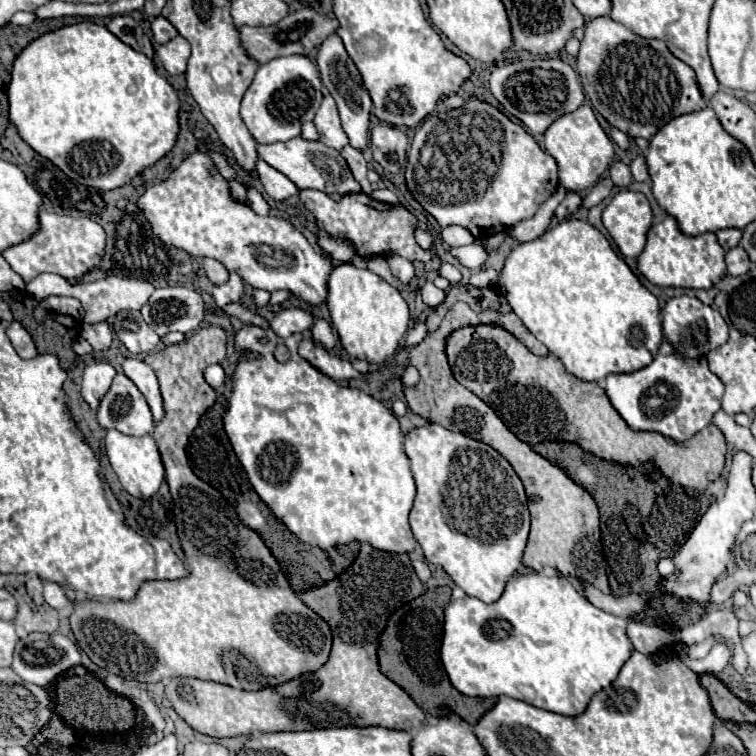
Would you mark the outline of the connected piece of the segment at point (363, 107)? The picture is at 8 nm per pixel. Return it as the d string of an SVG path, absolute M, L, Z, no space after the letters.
M331 33L319 45L317 67L319 67L319 73L321 73L323 85L329 89L329 93L333 95L333 99L337 103L337 109L339 109L339 115L341 115L341 125L343 125L343 131L349 135L349 143L355 149L363 151L369 145L367 131L369 131L369 117L371 117L371 113L369 113L371 111L371 99L369 99L369 93L365 91L365 87L361 83L361 75L359 75L355 63L347 55L343 41L335 33Z

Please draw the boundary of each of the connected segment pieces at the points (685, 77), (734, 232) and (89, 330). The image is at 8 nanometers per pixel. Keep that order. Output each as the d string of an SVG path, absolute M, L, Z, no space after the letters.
M611 17L585 21L577 71L593 109L629 137L651 139L671 119L707 107L695 81L695 71L677 59L665 41L643 39Z
M721 229L721 231L717 231L715 235L717 235L719 245L721 245L725 251L737 247L739 241L741 241L741 231L739 231L739 229Z
M97 323L97 325L83 325L83 333L81 333L95 351L107 351L113 339L111 327L109 323Z

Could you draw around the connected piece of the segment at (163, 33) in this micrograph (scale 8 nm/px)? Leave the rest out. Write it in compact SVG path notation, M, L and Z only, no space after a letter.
M155 17L153 23L151 23L151 31L153 31L153 39L157 43L167 43L169 39L177 37L177 29L165 19L165 17Z

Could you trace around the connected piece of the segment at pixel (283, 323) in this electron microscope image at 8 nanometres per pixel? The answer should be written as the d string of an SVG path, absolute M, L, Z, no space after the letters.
M283 309L281 313L275 315L275 319L271 321L271 329L279 335L279 337L289 337L293 333L305 333L311 329L311 315L303 309Z

